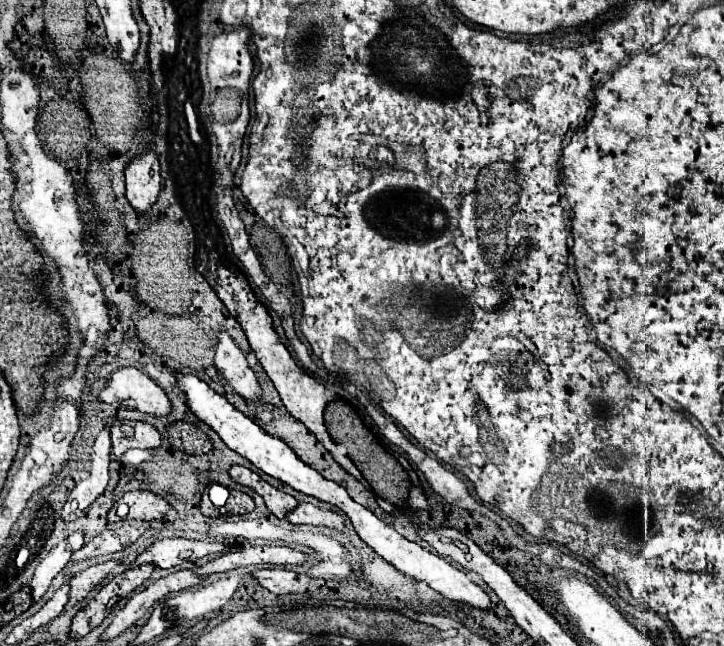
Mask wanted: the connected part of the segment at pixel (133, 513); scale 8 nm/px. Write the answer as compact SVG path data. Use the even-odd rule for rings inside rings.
M136 490L136 492L128 492L124 494L118 502L124 502L128 504L128 514L126 514L126 520L162 520L168 512L168 502L152 492L142 492L142 490Z

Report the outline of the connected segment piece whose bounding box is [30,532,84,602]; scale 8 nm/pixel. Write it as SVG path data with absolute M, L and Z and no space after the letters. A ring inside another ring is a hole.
M74 532L72 536L68 536L64 542L60 542L44 560L42 564L36 568L36 574L30 582L30 590L32 590L32 600L38 602L42 598L42 594L50 588L52 580L56 578L56 574L68 564L70 556L80 550L84 546L84 536L82 532Z

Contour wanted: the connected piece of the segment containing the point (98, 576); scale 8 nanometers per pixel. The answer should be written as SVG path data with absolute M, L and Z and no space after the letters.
M116 560L98 562L98 564L94 564L94 566L86 568L84 572L72 576L72 580L70 580L70 600L68 600L68 604L66 604L66 610L70 610L76 602L84 600L84 598L90 594L90 590L94 590L118 564L120 564L120 562L116 562Z

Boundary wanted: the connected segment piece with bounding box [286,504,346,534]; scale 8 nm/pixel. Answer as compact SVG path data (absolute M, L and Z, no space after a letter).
M300 504L296 510L292 510L286 520L290 524L308 524L308 526L326 526L326 528L332 528L340 534L346 532L346 526L344 526L344 518L336 512L330 512L330 510L320 510L312 504Z

